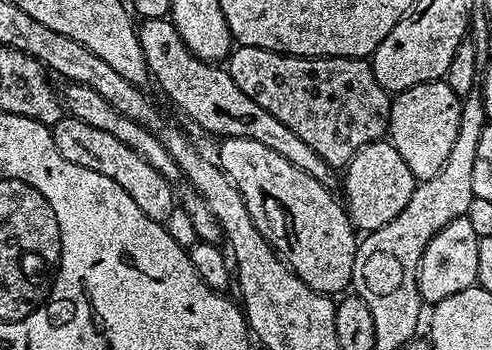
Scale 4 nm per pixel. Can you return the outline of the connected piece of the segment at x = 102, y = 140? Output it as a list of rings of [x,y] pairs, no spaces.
[[[69,114],[61,116],[52,126],[52,131],[56,150],[60,150],[61,156],[68,158],[68,162],[76,162],[76,166],[96,170],[104,174],[104,178],[112,178],[112,182],[116,182],[116,186],[120,186],[120,190],[124,190],[124,194],[128,194],[128,198],[132,198],[148,218],[164,222],[168,214],[174,212],[176,190],[174,192],[172,182],[164,178],[156,166],[148,166],[148,162],[144,162],[136,150],[120,142],[120,138],[105,130],[96,130],[96,126],[88,126],[88,122],[80,122],[80,118]]]

